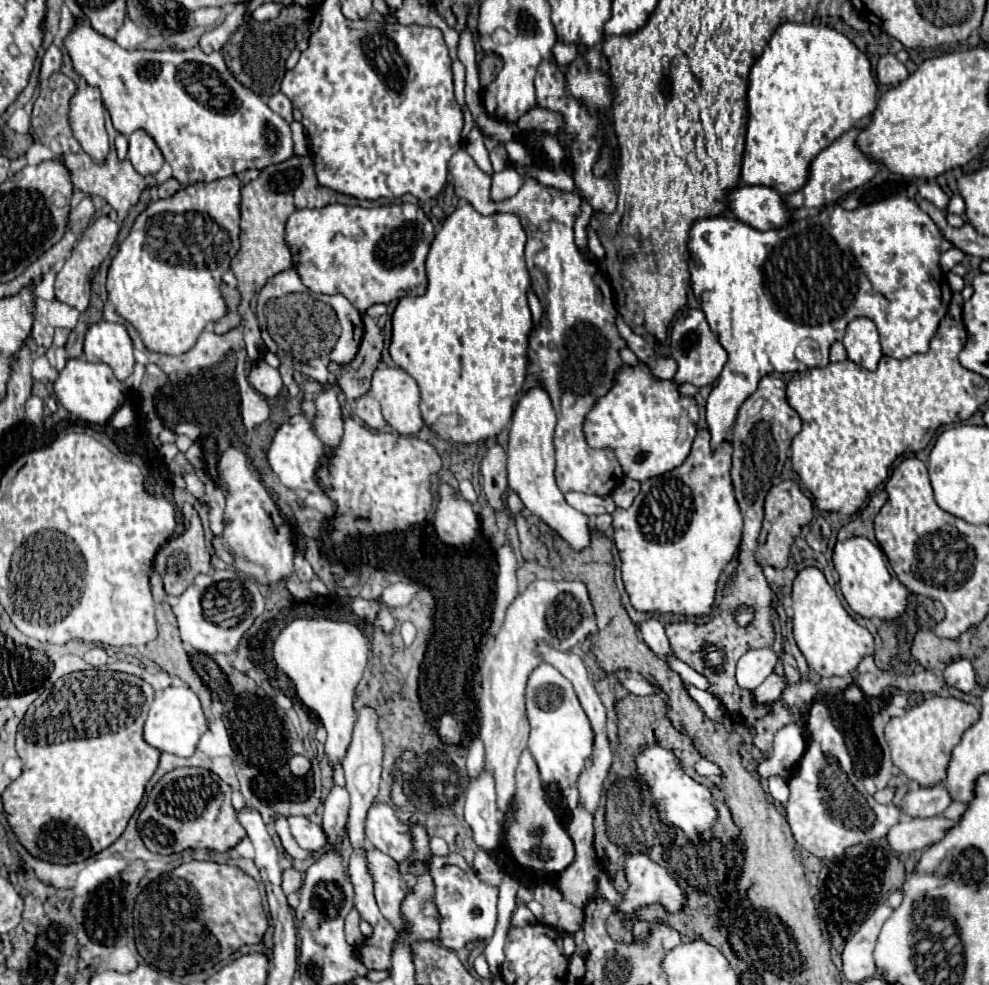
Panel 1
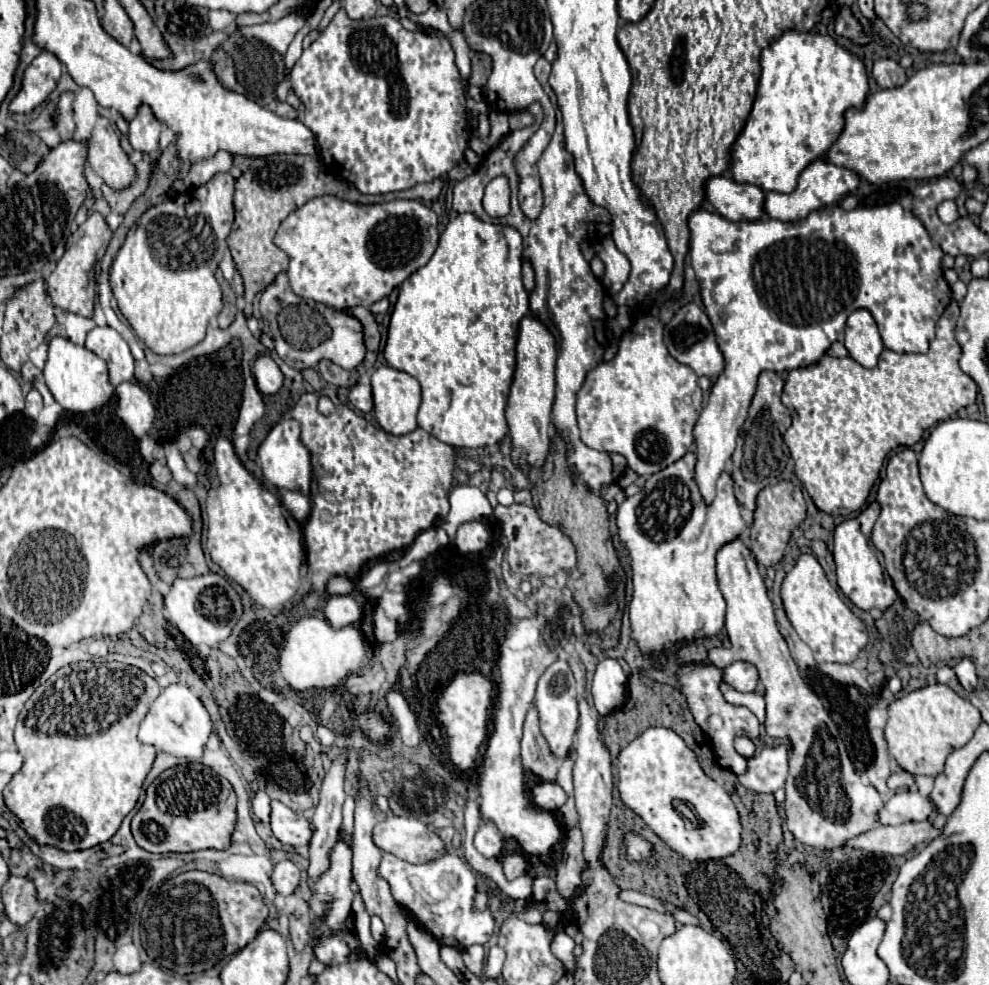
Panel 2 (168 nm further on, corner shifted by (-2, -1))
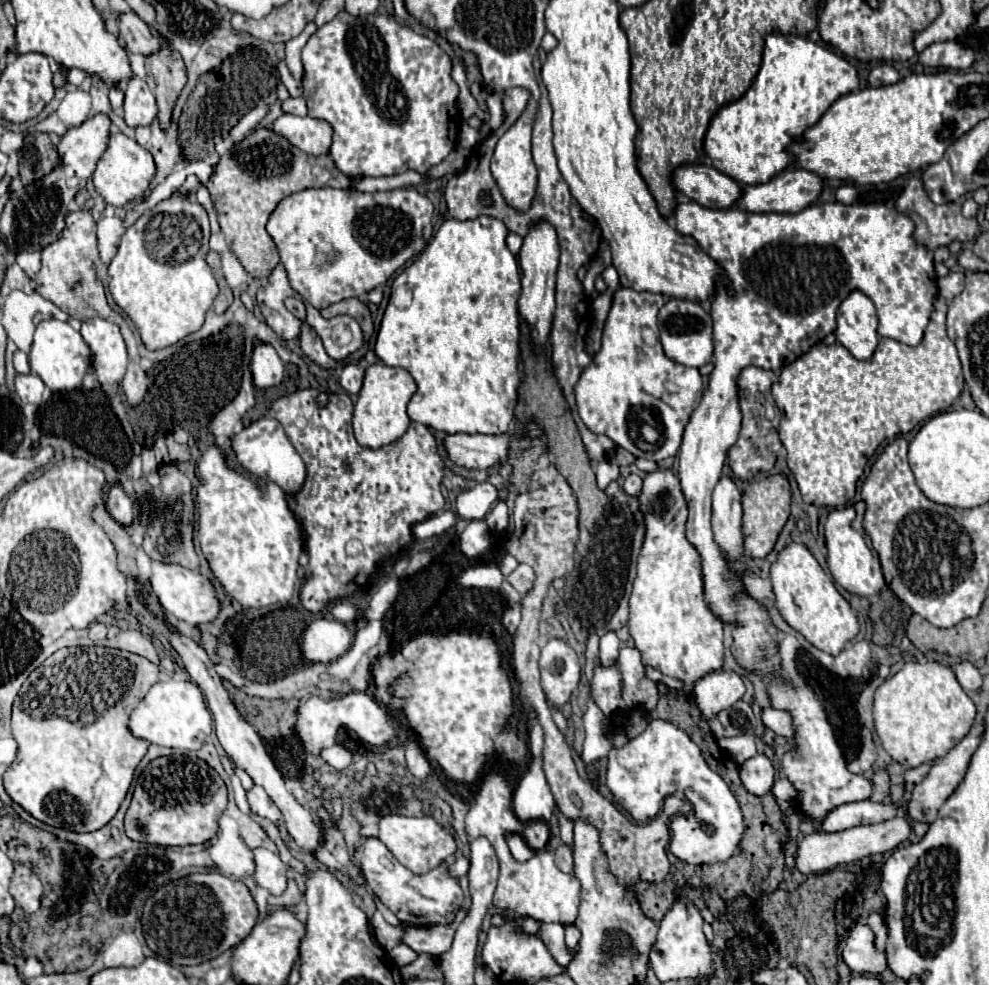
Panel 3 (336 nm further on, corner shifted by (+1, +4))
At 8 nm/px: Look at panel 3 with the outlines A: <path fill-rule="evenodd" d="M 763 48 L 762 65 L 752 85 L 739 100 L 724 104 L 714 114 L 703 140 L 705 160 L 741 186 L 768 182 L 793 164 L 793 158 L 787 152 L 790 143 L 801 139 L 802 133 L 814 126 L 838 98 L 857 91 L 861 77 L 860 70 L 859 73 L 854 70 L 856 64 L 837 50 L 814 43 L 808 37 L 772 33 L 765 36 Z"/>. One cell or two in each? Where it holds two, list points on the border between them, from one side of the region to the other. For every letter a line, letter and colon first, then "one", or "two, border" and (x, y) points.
A: one

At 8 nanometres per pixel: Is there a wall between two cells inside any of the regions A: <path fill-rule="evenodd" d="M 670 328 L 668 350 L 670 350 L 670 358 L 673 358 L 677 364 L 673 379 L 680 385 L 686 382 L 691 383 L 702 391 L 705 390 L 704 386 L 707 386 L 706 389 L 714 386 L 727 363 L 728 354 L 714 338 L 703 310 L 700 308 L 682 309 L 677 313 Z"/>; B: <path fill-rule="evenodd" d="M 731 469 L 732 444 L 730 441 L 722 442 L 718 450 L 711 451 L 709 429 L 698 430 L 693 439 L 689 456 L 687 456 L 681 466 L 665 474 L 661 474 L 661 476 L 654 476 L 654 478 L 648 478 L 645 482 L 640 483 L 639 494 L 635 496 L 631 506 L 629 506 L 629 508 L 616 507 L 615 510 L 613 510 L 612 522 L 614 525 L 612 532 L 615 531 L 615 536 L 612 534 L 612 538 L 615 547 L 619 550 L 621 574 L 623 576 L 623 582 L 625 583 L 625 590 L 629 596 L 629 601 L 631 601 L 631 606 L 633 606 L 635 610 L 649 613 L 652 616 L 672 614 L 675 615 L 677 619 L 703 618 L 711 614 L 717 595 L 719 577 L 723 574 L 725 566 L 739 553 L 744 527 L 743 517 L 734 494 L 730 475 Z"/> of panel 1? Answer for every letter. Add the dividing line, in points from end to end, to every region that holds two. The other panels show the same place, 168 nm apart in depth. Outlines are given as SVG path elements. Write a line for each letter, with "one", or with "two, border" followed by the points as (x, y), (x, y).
A: one
B: one

